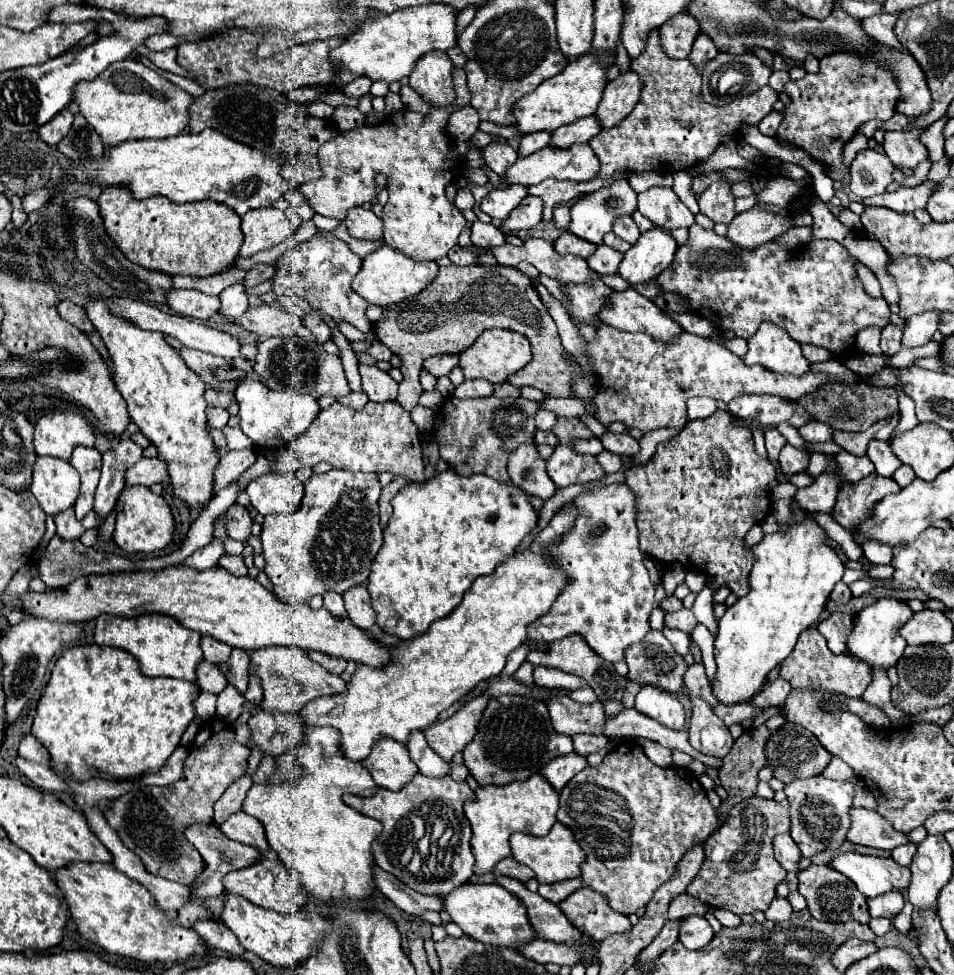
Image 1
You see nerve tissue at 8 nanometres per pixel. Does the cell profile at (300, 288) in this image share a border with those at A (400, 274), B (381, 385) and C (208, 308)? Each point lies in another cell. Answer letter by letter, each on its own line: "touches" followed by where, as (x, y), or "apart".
A: touches (353, 288)
B: apart
C: apart

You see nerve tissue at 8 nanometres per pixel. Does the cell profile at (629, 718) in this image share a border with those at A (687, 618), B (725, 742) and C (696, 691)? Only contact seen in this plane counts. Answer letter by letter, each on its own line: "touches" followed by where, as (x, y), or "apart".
A: apart
B: touches (700, 751)
C: apart

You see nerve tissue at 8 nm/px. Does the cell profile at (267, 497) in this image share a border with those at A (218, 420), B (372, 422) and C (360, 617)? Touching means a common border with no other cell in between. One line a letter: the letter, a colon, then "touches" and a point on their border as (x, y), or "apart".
A: apart
B: touches (284, 473)
C: apart

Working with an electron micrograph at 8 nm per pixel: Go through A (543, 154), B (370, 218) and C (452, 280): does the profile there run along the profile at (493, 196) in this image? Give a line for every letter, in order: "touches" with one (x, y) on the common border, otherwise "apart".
A: touches (519, 184)
B: apart
C: apart

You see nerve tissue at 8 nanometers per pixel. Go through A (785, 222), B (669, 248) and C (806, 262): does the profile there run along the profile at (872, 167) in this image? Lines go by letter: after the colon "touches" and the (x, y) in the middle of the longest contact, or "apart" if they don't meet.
A: apart
B: apart
C: apart

